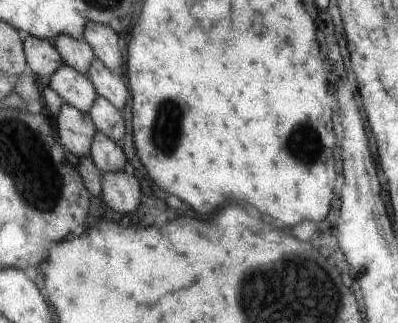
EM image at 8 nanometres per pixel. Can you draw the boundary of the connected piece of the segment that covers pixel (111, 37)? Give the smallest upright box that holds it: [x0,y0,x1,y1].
[80,23,122,74]

